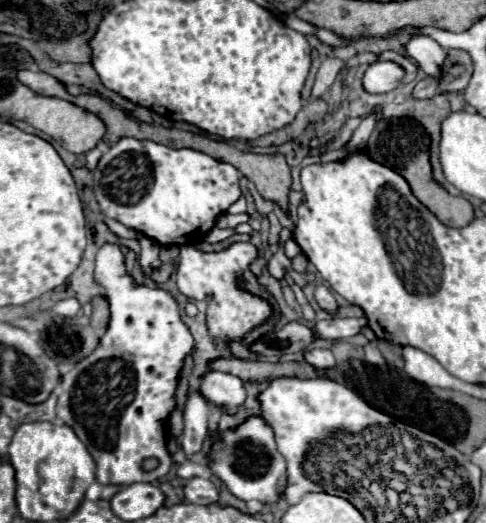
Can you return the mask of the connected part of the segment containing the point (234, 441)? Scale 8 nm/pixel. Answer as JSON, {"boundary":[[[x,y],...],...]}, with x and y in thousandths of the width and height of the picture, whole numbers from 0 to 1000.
{"boundary":[[[523,795],[481,826],[461,826],[432,860],[432,899],[465,925],[465,933],[494,956],[535,956],[568,964],[588,937],[588,887],[560,834],[560,818]]]}

